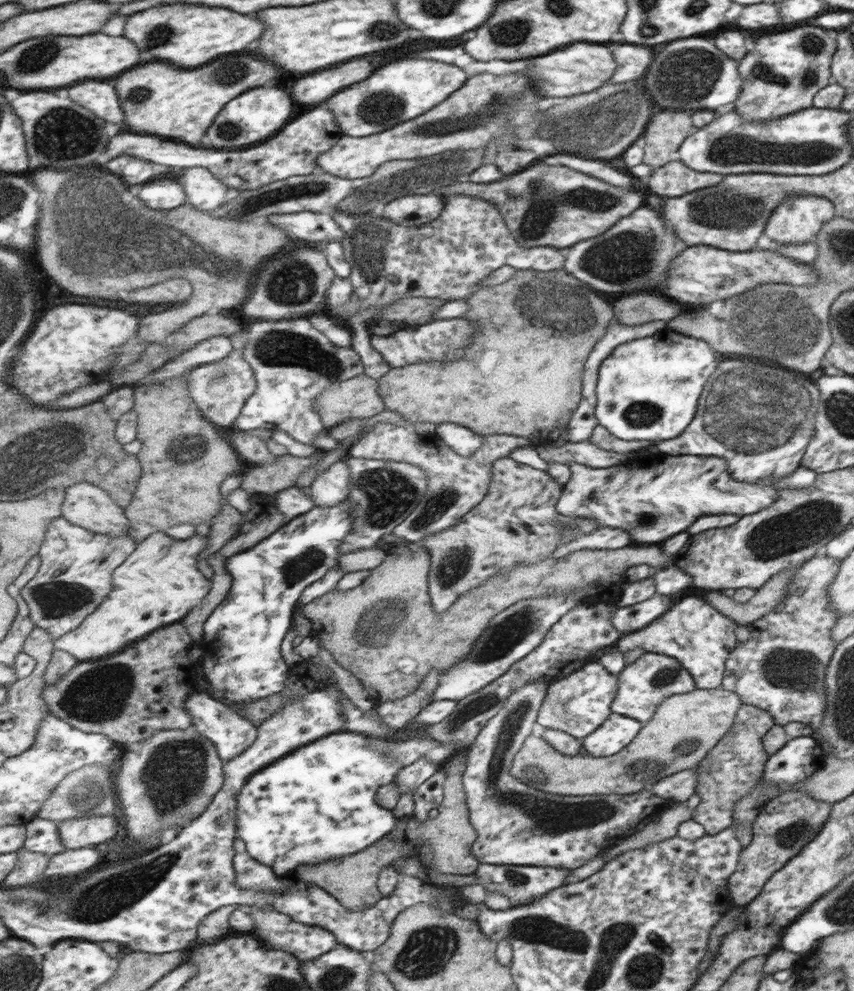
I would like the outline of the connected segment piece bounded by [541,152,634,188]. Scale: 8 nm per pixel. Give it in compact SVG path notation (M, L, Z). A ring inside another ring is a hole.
M562 152L562 154L548 155L541 161L550 166L568 166L568 168L578 170L582 174L592 174L594 178L599 178L618 188L631 188L631 186L634 186L634 178L632 176L624 174L618 168L612 168L610 164L606 164L602 160L586 160L586 158L568 156L568 154Z

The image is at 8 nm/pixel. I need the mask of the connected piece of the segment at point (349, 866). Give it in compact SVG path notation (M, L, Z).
M467 749L454 753L448 763L444 765L446 780L443 784L443 802L437 808L439 814L434 818L418 820L412 816L399 818L396 821L396 830L388 833L388 838L380 839L372 846L360 850L359 853L337 858L335 861L319 862L318 864L302 864L294 872L293 878L304 884L321 885L329 890L340 902L351 910L365 913L366 908L380 902L384 893L380 890L380 871L390 865L399 854L418 854L424 849L432 849L434 863L432 870L450 874L472 874L479 868L479 860L471 853L474 841L479 838L477 830L471 825L467 798L463 789L463 772L466 768Z

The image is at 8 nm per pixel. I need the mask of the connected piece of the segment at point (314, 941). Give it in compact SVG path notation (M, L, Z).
M248 905L246 912L252 914L257 922L257 928L252 934L272 950L284 950L288 954L297 956L300 961L312 961L324 954L329 954L334 948L336 949L338 937L331 930L296 922L289 914L277 910L264 910L259 906Z

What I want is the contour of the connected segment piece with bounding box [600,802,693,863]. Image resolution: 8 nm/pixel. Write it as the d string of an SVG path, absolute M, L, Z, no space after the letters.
M687 803L669 804L654 817L643 829L633 833L630 837L609 845L600 855L605 862L620 856L622 852L646 848L655 842L668 840L677 834L678 827L683 822L693 818L692 810L686 807Z

